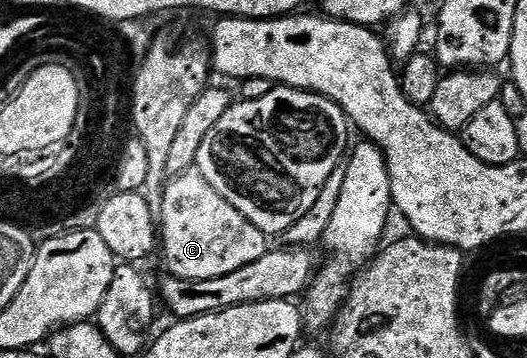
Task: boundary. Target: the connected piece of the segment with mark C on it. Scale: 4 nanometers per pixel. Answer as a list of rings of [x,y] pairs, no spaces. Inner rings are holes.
[[[197,169],[175,175],[167,182],[160,212],[160,251],[166,254],[170,275],[181,279],[211,279],[236,273],[236,269],[244,269],[244,265],[252,265],[252,261],[260,261],[266,255],[266,242],[266,232],[228,205]]]

